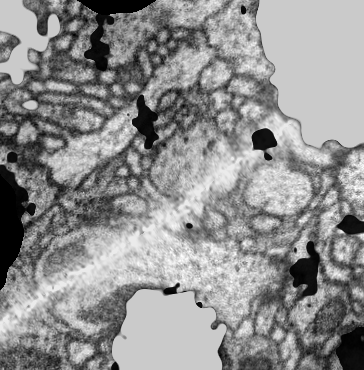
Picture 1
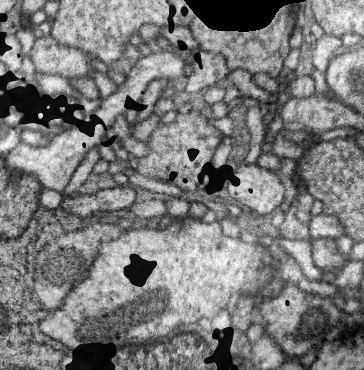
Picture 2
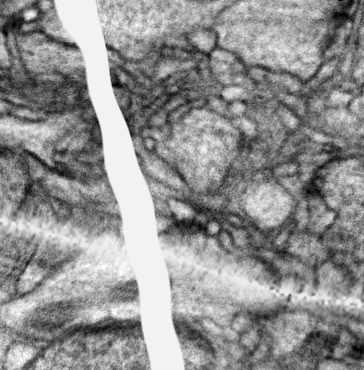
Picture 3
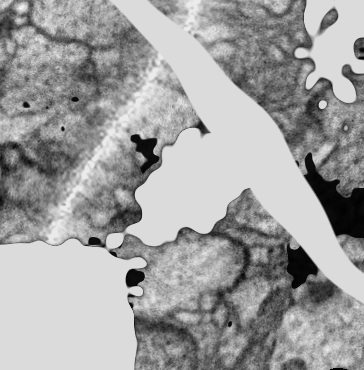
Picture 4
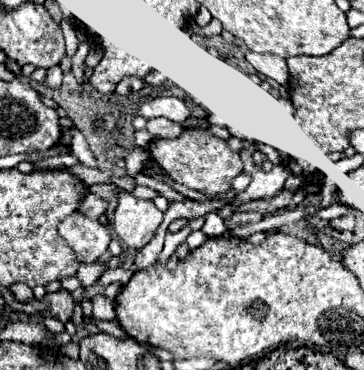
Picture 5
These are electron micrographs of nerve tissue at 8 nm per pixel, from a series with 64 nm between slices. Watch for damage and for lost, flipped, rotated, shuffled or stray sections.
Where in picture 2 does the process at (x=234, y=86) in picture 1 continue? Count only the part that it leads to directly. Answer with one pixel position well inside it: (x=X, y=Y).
(x=240, y=79)

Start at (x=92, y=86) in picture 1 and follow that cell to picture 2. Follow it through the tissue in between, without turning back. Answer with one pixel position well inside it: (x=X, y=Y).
(x=87, y=86)

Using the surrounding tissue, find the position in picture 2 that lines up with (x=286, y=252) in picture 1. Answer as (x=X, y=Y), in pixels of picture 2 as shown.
(x=267, y=243)

